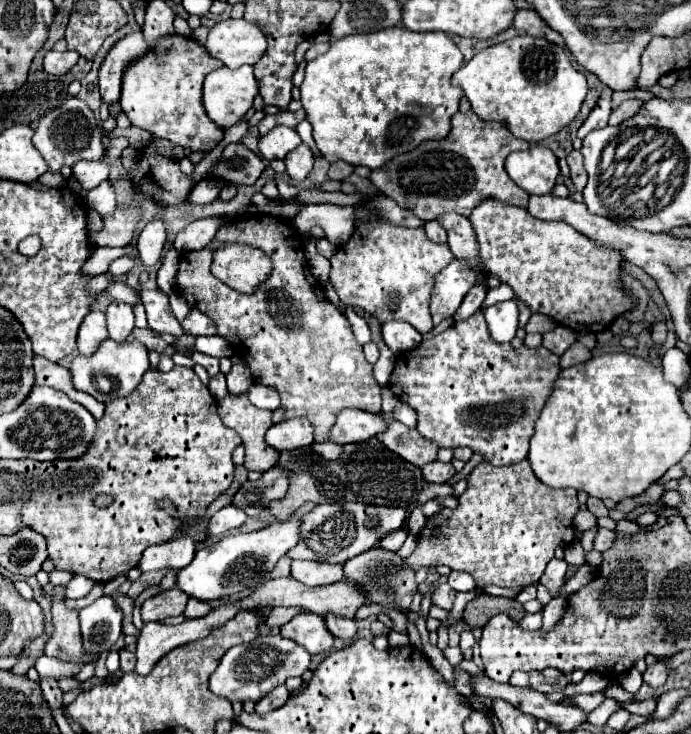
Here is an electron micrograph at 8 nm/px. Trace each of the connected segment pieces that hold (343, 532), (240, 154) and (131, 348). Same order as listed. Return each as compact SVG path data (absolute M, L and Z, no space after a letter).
M358 502L350 504L318 504L308 514L302 516L300 542L286 554L296 560L316 560L330 564L344 564L346 560L374 548L386 534L400 530L404 526L406 512L402 508L382 508L366 506Z
M238 142L238 144L228 144L224 148L222 160L216 164L212 174L240 186L240 184L254 184L264 172L264 168L266 166L262 158Z
M104 340L100 344L100 350L96 350L94 356L84 358L78 354L72 362L70 372L72 372L72 382L76 390L86 392L100 402L108 402L110 398L128 396L140 384L140 378L148 368L150 368L148 350L140 342L134 340L134 342L124 342L124 346L116 346L116 342L112 340Z

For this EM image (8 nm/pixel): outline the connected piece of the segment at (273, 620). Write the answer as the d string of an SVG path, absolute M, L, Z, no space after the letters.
M278 606L278 608L272 608L272 612L268 614L266 618L266 624L268 626L284 626L286 622L290 622L294 616L298 616L300 612L304 612L302 608L284 608L284 606Z

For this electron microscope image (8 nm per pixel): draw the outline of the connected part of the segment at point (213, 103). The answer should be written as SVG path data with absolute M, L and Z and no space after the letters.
M226 66L218 68L218 70L210 72L202 84L204 110L206 110L208 118L212 118L212 122L224 130L234 126L240 118L246 116L246 112L252 108L256 94L258 94L258 84L252 74L252 66L240 66L236 70L226 68Z

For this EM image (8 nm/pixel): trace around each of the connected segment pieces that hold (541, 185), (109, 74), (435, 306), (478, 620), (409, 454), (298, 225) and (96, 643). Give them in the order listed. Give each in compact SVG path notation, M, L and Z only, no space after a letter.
M538 144L524 152L512 152L506 158L506 170L510 178L528 194L548 194L560 174L554 152Z
M132 32L122 38L106 56L100 68L100 96L106 104L120 100L122 76L130 64L140 60L148 52L148 44L142 32Z
M452 260L438 276L432 288L430 310L434 324L440 324L444 318L454 316L460 302L468 294L468 290L476 284L476 274L472 272L472 280L466 280L470 270L460 260Z
M482 594L466 604L464 608L464 624L470 628L484 628L486 622L496 614L508 614L514 622L524 618L524 608L514 598L498 598L490 594Z
M388 418L388 430L384 434L378 434L378 440L388 450L412 462L418 468L436 460L436 452L438 452L436 442L426 440L424 436L418 434L416 428L408 428L394 418Z
M308 204L293 218L292 224L299 233L309 232L312 226L324 230L324 238L334 246L344 246L354 230L354 208L334 204Z
M102 596L80 610L80 626L84 650L88 654L100 654L102 650L110 650L118 640L122 632L122 610L110 596Z

